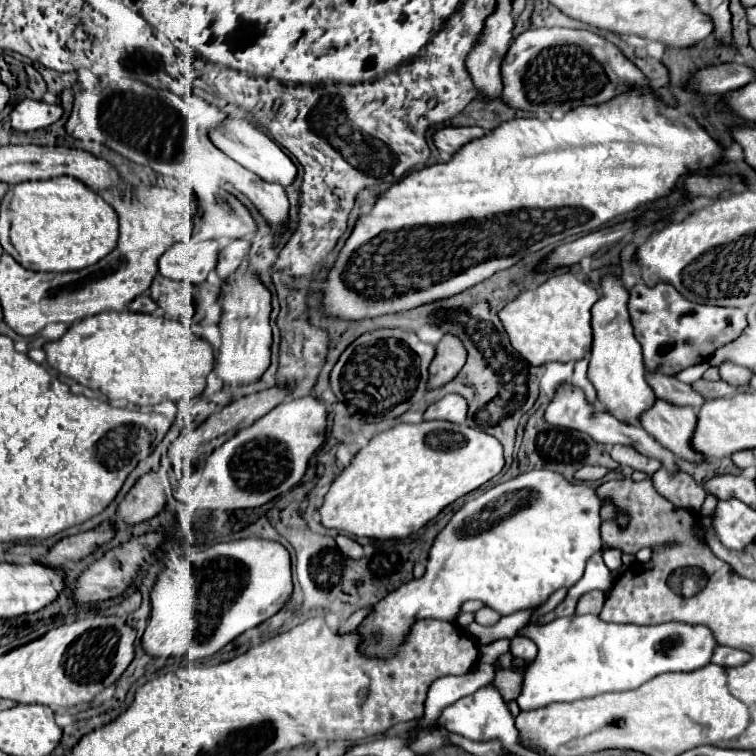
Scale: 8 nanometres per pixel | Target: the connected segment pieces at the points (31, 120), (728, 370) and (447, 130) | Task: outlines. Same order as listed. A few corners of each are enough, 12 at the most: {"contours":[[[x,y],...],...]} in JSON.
{"contours":[[[21,101],[11,111],[11,127],[37,131],[63,115],[61,105]],[[733,361],[719,365],[719,375],[735,387],[749,385],[753,371]],[[443,127],[433,143],[443,157],[483,137],[477,127]]]}

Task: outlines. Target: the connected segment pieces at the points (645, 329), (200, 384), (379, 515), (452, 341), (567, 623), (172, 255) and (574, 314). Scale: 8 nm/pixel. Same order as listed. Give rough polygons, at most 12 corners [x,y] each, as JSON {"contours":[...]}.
{"contours":[[[637,283],[627,307],[645,369],[675,377],[747,327],[743,309]],[[87,317],[47,361],[109,399],[193,399],[213,345],[175,319]],[[449,421],[375,435],[321,523],[407,537],[503,469],[501,443]],[[445,335],[429,365],[427,389],[451,383],[465,365],[465,347]],[[571,615],[535,641],[521,709],[637,689],[695,671],[703,625]],[[219,241],[175,243],[159,273],[199,285],[215,267]],[[561,273],[499,311],[531,365],[591,355],[599,293]]]}

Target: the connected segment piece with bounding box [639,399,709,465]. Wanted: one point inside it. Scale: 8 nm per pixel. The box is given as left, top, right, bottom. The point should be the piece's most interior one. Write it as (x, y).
(672, 426)

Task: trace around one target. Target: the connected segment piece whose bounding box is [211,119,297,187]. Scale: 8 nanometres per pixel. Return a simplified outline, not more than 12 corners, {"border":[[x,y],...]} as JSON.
{"border":[[225,119],[211,141],[269,183],[289,187],[297,167],[245,119]]}

